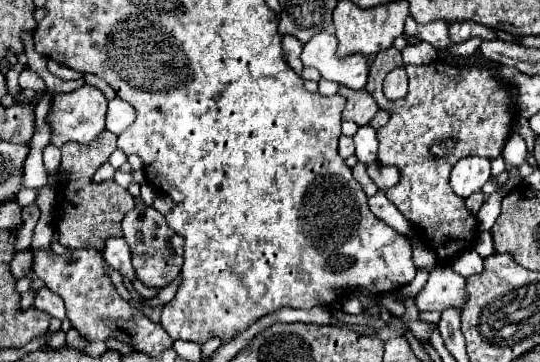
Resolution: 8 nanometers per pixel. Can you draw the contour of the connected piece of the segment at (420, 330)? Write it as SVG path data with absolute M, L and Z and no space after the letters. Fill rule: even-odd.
M415 320L414 322L409 322L407 325L408 329L419 338L419 342L425 342L433 330L431 324L427 322L421 322L421 320Z

